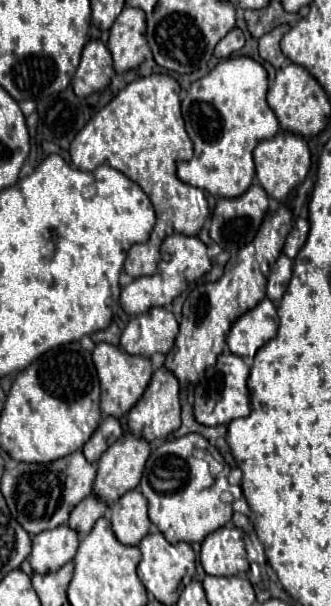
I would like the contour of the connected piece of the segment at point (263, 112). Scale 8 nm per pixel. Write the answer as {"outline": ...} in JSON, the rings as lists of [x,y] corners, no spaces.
{"outline":[[[233,56],[219,62],[205,78],[191,84],[181,112],[195,154],[177,166],[177,176],[213,196],[237,198],[255,178],[253,148],[279,130],[273,110],[267,106],[267,70],[249,56]]]}

